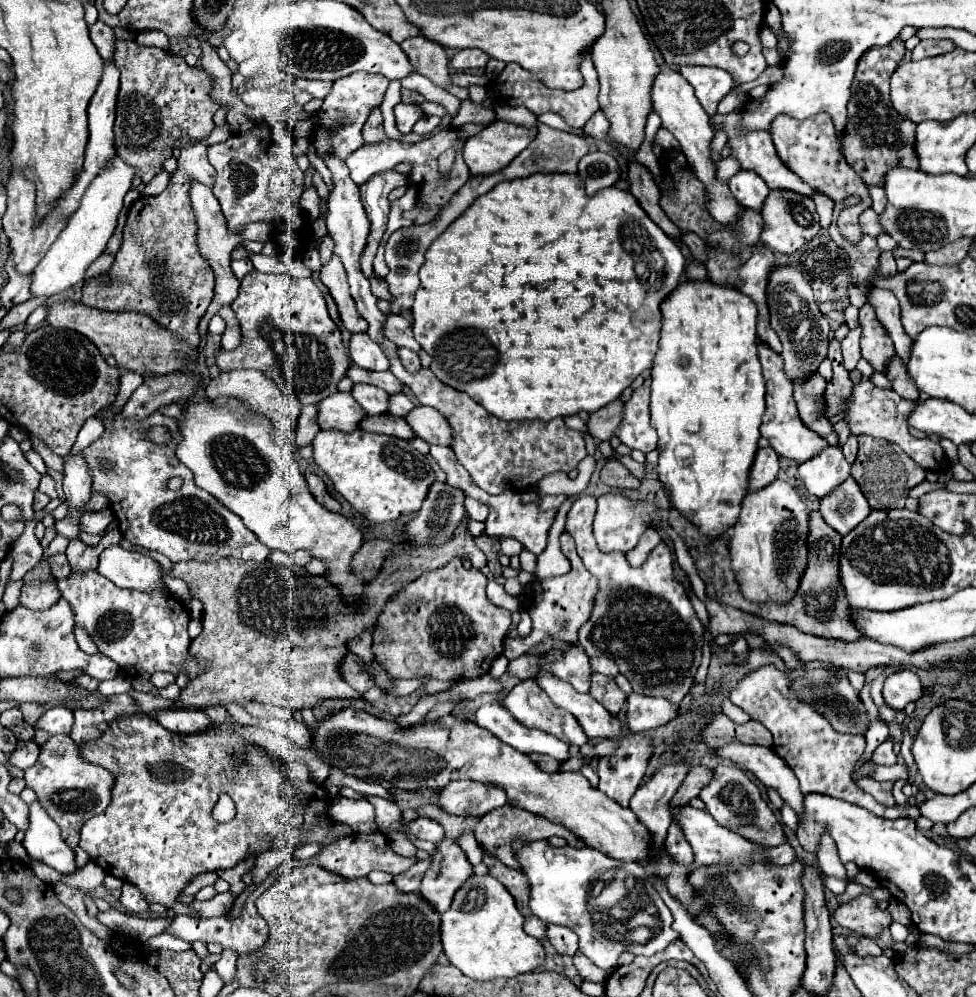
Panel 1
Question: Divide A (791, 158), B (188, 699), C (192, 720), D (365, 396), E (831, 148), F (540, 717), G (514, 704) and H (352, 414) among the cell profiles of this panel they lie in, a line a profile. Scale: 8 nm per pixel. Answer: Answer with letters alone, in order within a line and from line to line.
A E
B
C
D
F G
H

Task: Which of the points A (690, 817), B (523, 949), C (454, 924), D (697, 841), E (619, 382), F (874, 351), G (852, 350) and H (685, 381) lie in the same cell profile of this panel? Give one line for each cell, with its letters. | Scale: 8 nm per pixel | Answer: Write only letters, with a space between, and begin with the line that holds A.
A D
B C
E
F
G
H

